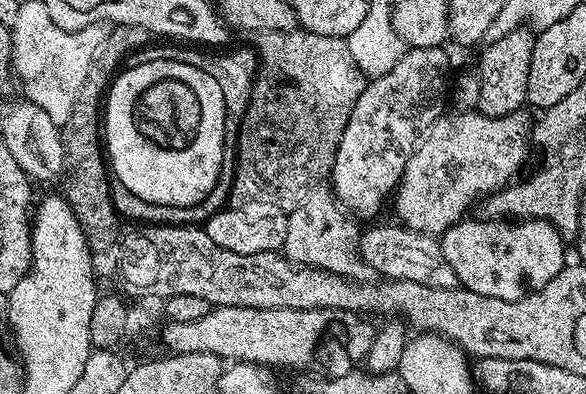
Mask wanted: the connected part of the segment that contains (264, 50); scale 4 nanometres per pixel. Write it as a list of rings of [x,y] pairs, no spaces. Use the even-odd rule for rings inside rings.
[[[297,27],[290,31],[258,31],[254,40],[258,58],[256,78],[250,107],[246,107],[236,140],[238,155],[230,201],[236,207],[251,203],[256,207],[291,211],[305,193],[331,174],[342,131],[346,131],[350,111],[354,111],[354,103],[362,95],[366,78],[358,63],[354,63],[354,55],[350,55],[350,47],[343,37],[318,35]]]

